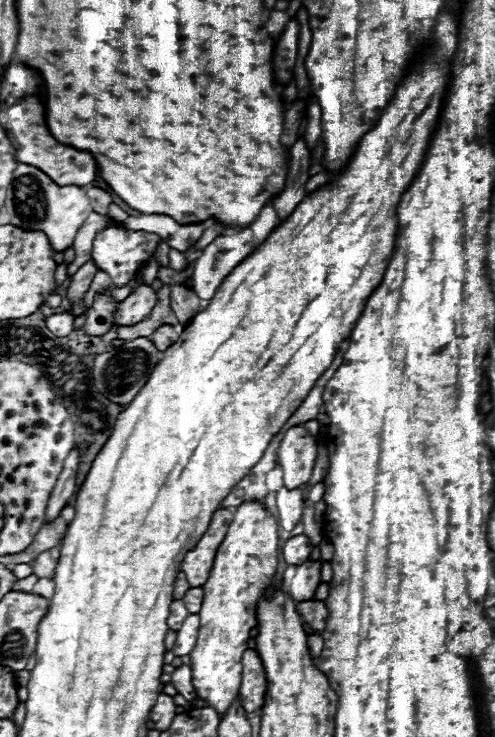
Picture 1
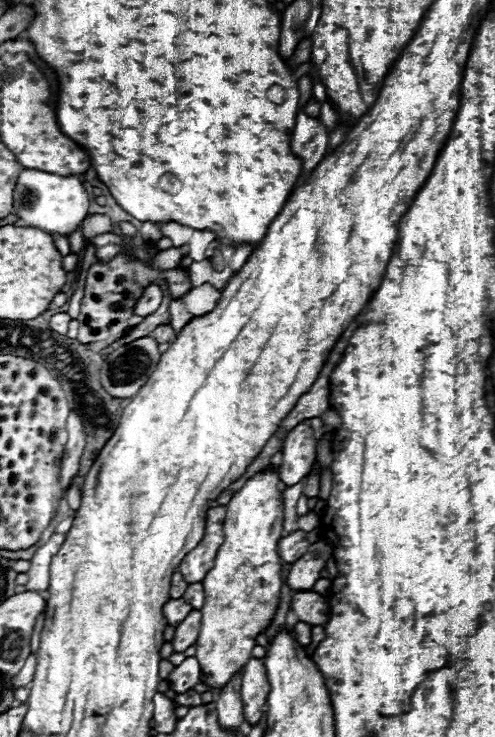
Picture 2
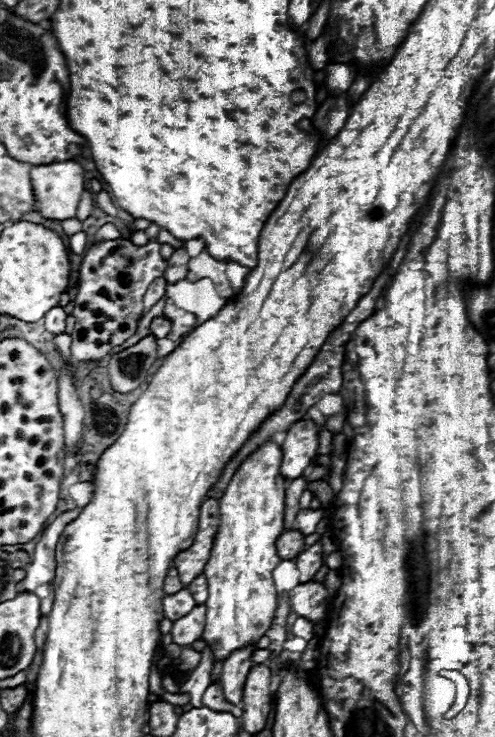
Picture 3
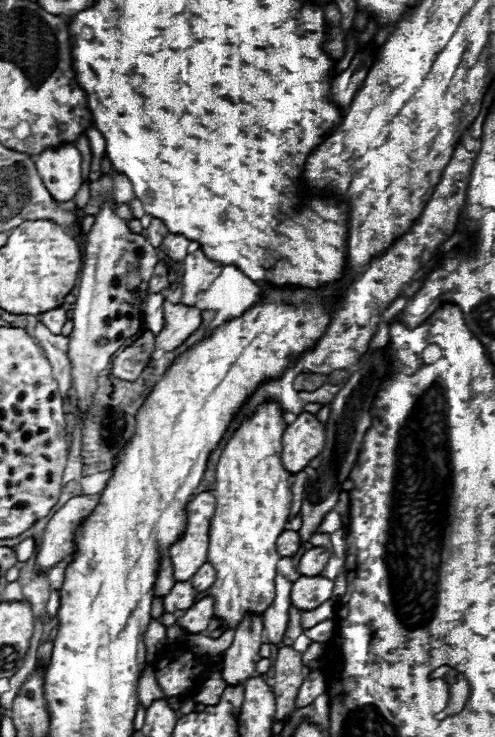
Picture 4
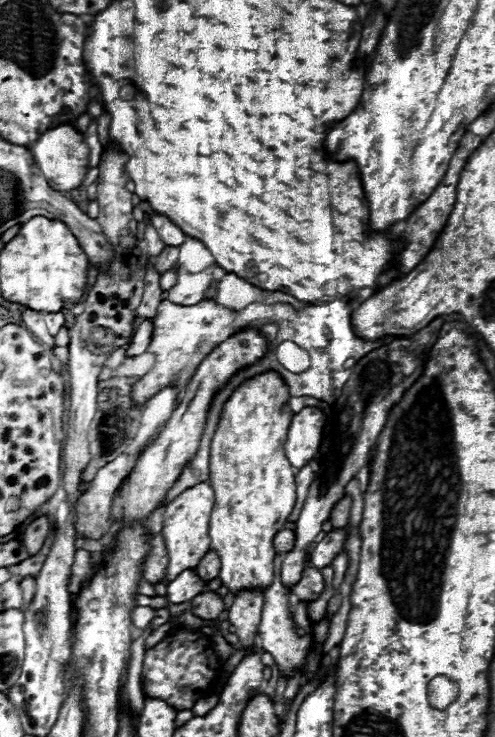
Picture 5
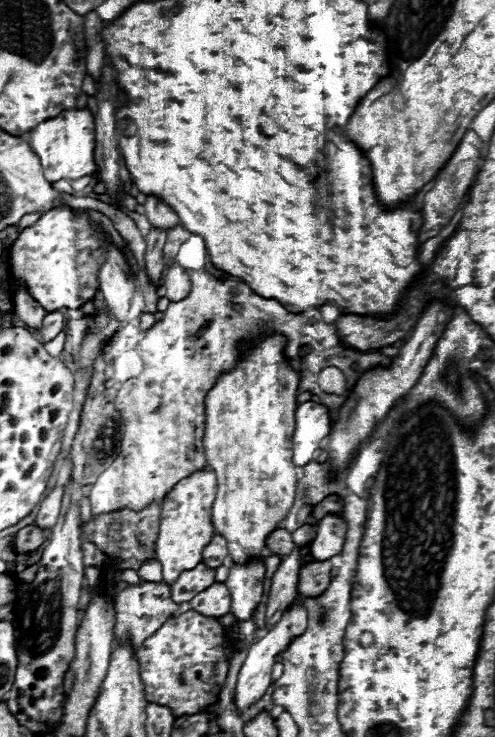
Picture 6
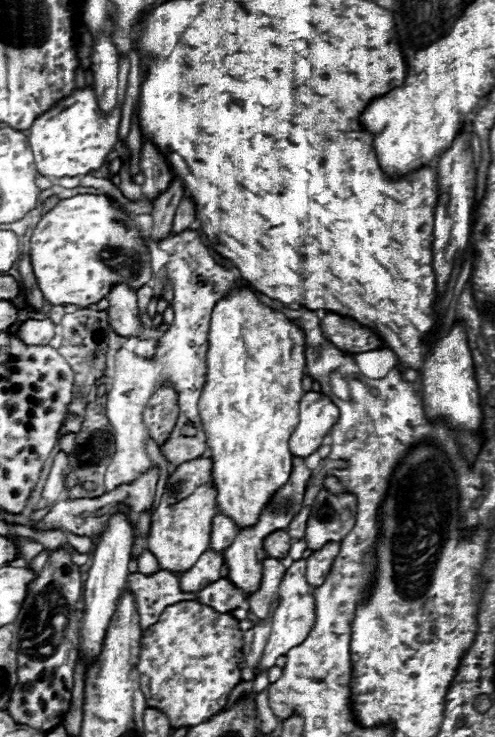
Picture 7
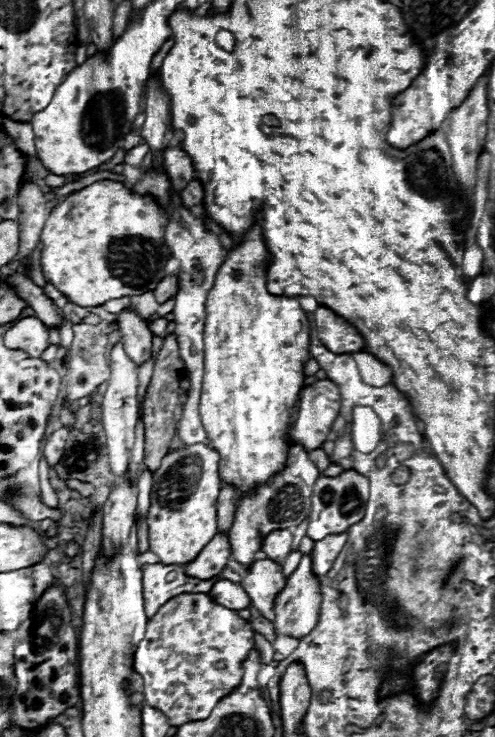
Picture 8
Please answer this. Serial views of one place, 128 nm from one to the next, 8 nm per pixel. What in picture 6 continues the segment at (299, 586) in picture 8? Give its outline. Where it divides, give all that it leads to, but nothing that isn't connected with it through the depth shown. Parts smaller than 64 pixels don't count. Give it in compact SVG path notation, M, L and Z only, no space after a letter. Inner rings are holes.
M300 604L292 610L286 610L284 616L280 618L280 622L268 630L268 634L264 638L260 638L256 644L250 646L248 650L248 656L238 672L238 682L236 682L236 690L234 690L234 704L240 712L244 712L246 708L254 706L262 696L264 692L268 690L268 686L272 684L272 666L274 666L274 656L280 654L294 636L300 636L304 630L306 630L306 624L308 624L308 616L306 616L306 606Z

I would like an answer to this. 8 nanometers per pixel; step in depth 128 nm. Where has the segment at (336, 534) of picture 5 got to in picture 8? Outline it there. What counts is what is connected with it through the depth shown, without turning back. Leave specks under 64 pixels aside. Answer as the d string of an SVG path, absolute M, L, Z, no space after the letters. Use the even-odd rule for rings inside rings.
M346 470L336 478L320 476L316 480L316 486L312 486L312 498L310 498L310 514L308 514L308 532L306 536L314 542L320 538L326 538L328 534L342 534L352 524L360 522L366 512L366 500L368 500L368 480L360 476L354 470Z

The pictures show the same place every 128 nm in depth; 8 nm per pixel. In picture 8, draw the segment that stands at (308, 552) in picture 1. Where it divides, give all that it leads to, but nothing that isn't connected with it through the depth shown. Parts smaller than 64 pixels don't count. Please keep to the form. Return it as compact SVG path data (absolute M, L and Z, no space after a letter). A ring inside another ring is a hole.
M274 530L264 538L262 552L274 562L282 562L292 552L292 534L290 530Z

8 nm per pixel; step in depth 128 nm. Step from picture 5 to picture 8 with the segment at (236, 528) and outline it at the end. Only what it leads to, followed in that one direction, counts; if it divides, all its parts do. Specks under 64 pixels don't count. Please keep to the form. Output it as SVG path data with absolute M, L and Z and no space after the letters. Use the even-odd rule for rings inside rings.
M252 228L250 234L246 236L246 240L240 246L234 246L226 258L226 262L222 264L216 284L214 288L208 292L206 298L206 328L204 328L204 382L202 382L202 398L200 398L200 416L204 422L204 430L210 438L210 446L220 454L220 464L218 464L218 474L222 480L222 486L236 486L236 490L240 490L242 494L250 494L252 490L260 488L264 482L268 482L268 478L272 478L272 474L278 474L280 470L284 470L284 462L288 458L288 450L292 446L288 438L288 432L294 424L296 418L296 402L300 398L300 390L304 386L304 364L310 360L308 354L308 346L310 346L310 322L306 318L306 312L302 310L302 306L298 304L298 298L288 298L288 296L272 296L266 290L266 274L264 274L264 264L266 264L268 252L264 246L264 240L260 238L260 228Z

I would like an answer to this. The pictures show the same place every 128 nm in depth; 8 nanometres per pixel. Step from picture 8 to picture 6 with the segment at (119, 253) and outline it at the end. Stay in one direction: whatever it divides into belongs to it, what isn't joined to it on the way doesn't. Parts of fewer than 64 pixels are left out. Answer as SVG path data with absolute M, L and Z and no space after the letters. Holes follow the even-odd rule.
M50 210L40 220L36 220L30 228L20 232L20 236L14 240L8 252L8 270L16 284L26 286L32 298L44 306L44 310L54 312L60 308L82 308L86 302L90 302L98 290L98 268L102 264L102 248L100 248L100 224L92 222L86 214L82 218L76 218L68 210Z

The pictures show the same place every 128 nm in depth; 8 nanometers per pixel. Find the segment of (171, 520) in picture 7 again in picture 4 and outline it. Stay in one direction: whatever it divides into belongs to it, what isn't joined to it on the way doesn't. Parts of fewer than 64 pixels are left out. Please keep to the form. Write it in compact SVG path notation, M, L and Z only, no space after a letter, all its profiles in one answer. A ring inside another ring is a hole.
M212 492L196 494L188 504L188 528L186 534L168 550L178 582L190 580L196 570L206 564L208 554L208 530L214 516L216 498Z

